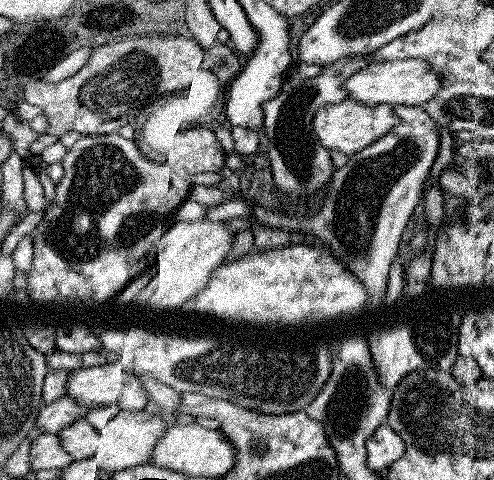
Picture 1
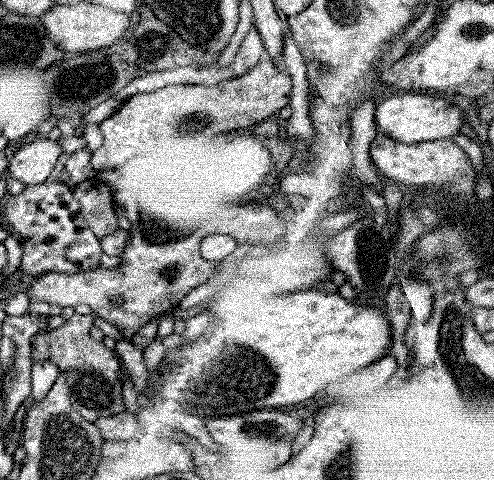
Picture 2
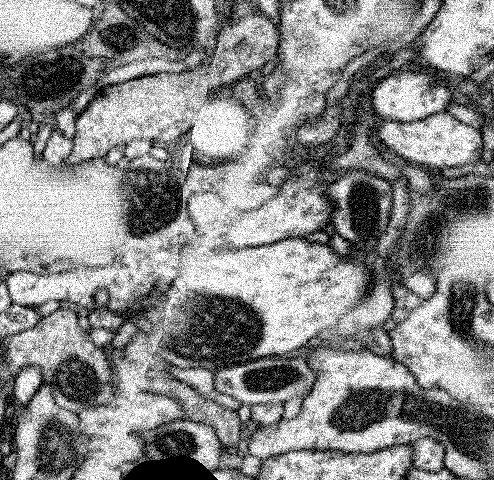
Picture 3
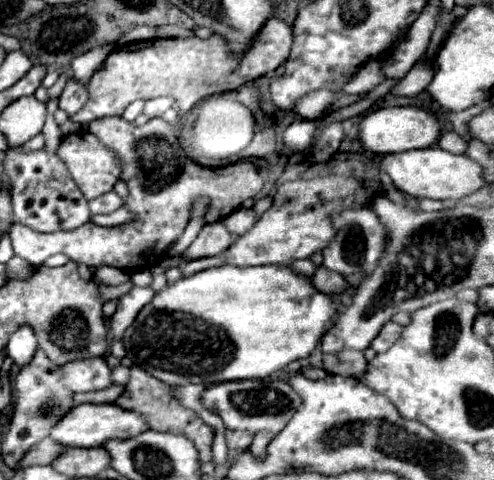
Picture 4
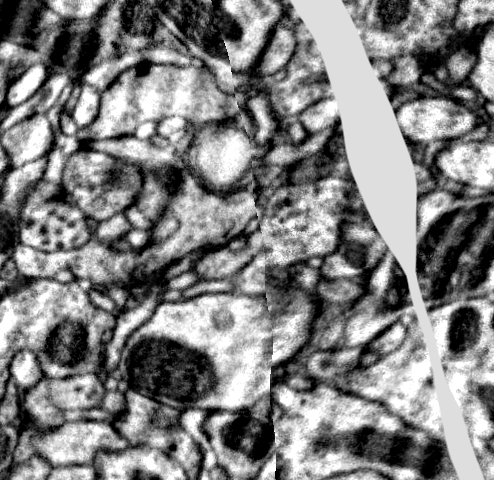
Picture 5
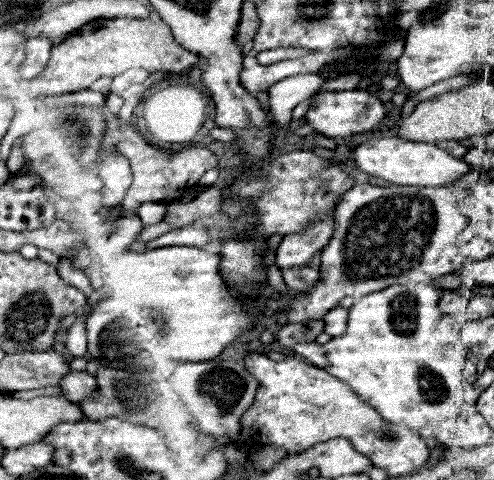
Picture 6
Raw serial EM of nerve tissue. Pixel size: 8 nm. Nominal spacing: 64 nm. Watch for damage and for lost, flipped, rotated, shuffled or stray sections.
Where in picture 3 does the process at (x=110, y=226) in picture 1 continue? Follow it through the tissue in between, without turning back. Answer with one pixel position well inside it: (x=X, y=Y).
(x=150, y=214)

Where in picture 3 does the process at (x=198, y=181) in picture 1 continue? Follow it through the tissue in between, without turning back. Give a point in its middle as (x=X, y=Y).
(x=204, y=207)

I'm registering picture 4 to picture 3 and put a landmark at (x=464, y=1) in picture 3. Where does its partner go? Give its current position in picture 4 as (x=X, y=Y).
(x=467, y=36)

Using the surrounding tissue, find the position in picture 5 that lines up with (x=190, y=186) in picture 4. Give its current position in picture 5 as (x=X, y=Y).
(x=198, y=207)

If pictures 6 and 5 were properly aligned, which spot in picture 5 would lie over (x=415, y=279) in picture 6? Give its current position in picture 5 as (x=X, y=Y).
(x=477, y=295)

